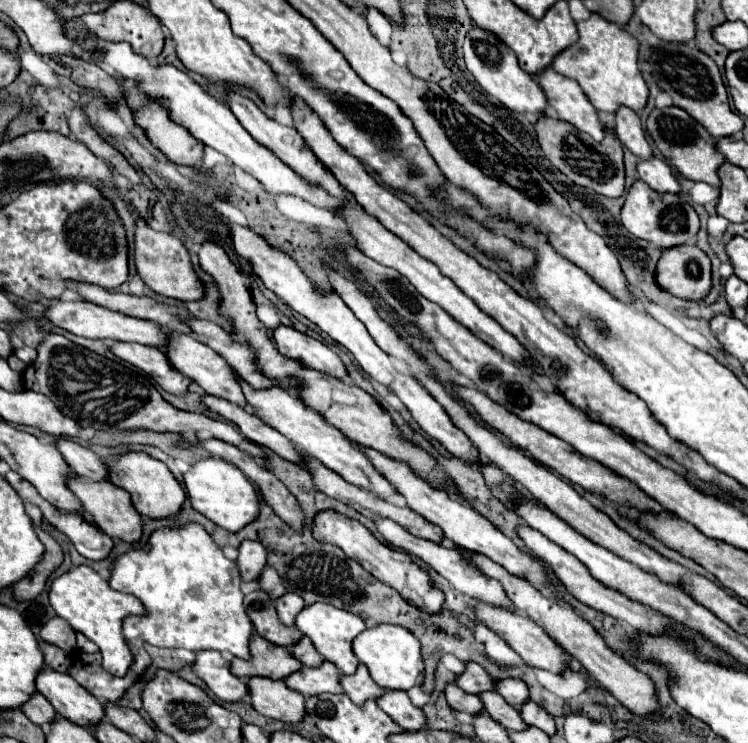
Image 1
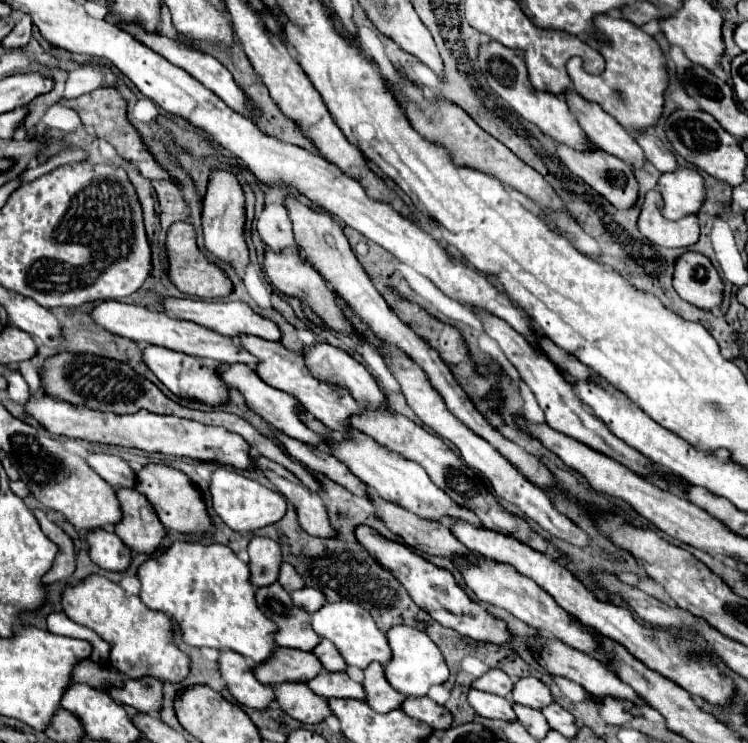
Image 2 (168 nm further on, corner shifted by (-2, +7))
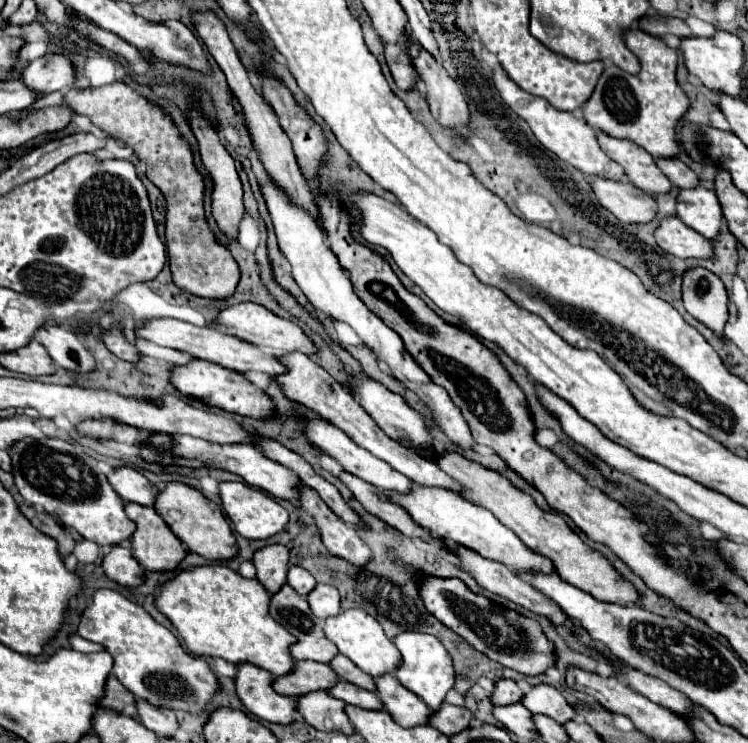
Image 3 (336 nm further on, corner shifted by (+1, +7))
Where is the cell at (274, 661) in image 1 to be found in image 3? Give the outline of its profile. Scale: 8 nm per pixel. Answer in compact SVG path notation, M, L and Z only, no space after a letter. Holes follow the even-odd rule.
M299 661L295 671L275 681L275 691L289 697L303 697L313 691L327 691L339 681L339 675L323 663Z

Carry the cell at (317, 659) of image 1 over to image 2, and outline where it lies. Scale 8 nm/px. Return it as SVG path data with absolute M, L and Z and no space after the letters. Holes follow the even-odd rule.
M322 639L314 647L314 655L320 659L320 663L324 665L324 669L328 669L328 671L346 671L346 663L344 663L342 655L338 653L338 649L330 641Z

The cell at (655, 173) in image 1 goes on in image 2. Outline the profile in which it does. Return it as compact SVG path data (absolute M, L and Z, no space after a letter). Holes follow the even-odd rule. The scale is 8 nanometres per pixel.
M678 167L674 173L662 173L658 191L664 199L662 215L666 219L680 219L688 213L698 213L704 201L704 181L698 171Z

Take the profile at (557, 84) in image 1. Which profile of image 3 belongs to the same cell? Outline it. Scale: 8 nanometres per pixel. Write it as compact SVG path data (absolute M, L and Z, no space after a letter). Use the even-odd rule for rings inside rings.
M599 133L597 137L599 137L601 149L625 169L627 179L637 189L641 189L649 195L671 193L671 189L673 189L671 181L663 175L663 171L655 163L655 159L645 149L639 149L635 143L625 141L625 139L607 137L605 133Z

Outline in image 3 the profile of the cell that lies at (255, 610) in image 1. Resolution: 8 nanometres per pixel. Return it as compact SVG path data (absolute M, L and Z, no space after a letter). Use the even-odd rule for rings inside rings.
M283 585L279 593L275 593L271 597L271 615L275 621L279 621L289 633L295 633L295 637L299 637L297 645L291 647L291 653L297 661L317 661L317 663L329 663L339 651L335 649L335 645L331 645L331 641L325 637L323 627L313 613L311 607L307 605L307 599L299 593L295 593L295 589L291 589L291 585Z

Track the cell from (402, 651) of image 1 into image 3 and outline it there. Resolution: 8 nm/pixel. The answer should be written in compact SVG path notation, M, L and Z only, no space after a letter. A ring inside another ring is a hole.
M405 631L401 635L397 635L395 639L397 649L403 655L403 665L393 673L403 687L407 687L409 691L413 691L417 697L421 697L433 711L437 711L441 707L441 703L445 701L445 695L449 689L453 689L455 685L455 671L453 671L453 663L451 663L451 655L447 653L447 649L437 641L437 637L427 635L427 633L415 633L415 631Z

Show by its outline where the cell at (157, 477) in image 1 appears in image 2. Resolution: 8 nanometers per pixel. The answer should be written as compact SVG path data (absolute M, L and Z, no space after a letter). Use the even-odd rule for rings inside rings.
M148 463L140 471L136 471L136 487L134 489L138 489L142 495L146 495L146 499L150 501L150 505L154 507L156 515L160 517L160 521L166 529L174 529L178 533L188 533L188 535L212 533L212 521L206 513L202 495L182 471L168 467L168 465Z

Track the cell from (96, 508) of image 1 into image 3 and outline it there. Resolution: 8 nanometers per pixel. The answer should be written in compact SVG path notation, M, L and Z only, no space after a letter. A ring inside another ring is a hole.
M127 503L125 513L137 525L137 531L131 537L131 545L135 559L145 567L145 571L175 571L177 565L185 559L187 547L179 541L179 537L175 537L175 533L169 529L163 517L157 515L153 507L143 507L137 503Z

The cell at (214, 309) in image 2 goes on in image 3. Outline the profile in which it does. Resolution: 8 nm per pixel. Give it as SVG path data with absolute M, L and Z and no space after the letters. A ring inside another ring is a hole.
M239 303L239 305L233 305L225 311L221 311L217 329L233 329L235 337L239 337L247 343L253 343L263 352L277 355L277 357L289 355L293 351L299 351L305 355L317 353L317 347L313 345L313 341L307 337L307 333L297 323L277 317L275 313L271 313L269 309L265 309L263 305L257 305L257 303Z

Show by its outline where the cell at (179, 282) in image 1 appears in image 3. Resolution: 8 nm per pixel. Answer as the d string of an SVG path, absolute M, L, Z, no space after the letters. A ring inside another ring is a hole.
M113 81L103 87L71 89L65 95L65 103L73 111L87 115L99 129L111 133L119 141L125 141L135 149L139 159L147 163L149 181L161 189L167 201L165 239L175 285L199 297L231 297L239 283L239 265L231 251L217 241L215 233L207 225L203 209L205 183L193 163L191 145L179 135L171 117L159 105L149 103L143 95L121 81Z

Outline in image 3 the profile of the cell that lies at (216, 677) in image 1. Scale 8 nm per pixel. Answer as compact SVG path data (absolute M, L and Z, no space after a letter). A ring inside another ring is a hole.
M243 663L237 667L235 685L241 703L263 721L289 725L295 721L297 701L275 693L273 681L275 677L271 673L265 669L255 669L255 665Z

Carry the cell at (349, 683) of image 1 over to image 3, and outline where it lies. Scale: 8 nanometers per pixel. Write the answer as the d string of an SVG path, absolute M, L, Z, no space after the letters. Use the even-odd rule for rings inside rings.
M393 675L377 677L375 683L377 695L381 697L385 711L393 717L395 723L399 723L401 727L417 727L429 723L433 711L427 709L427 705L423 705L423 701L415 697L415 693L403 689L403 685L399 685Z

